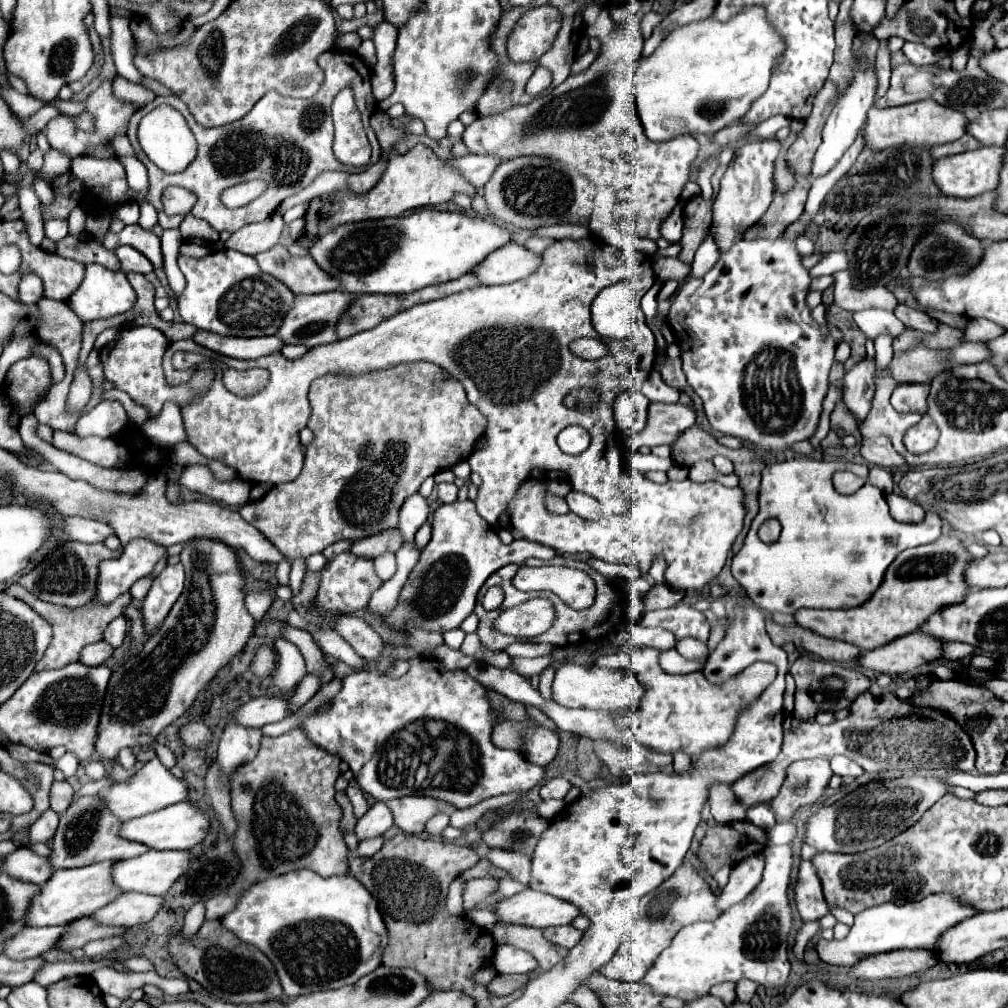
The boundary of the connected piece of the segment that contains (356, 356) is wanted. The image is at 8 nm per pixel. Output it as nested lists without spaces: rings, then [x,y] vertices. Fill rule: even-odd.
[[[590,238],[556,240],[542,256],[542,266],[524,280],[502,286],[480,286],[440,300],[416,304],[372,330],[310,348],[298,360],[288,360],[282,354],[258,360],[234,360],[216,354],[194,340],[170,342],[174,346],[166,348],[162,364],[166,365],[166,380],[176,380],[176,384],[190,378],[190,370],[180,372],[170,364],[176,350],[204,354],[236,370],[270,370],[268,386],[248,398],[230,394],[222,380],[216,378],[202,400],[182,410],[188,442],[206,458],[232,466],[246,482],[292,482],[298,478],[304,464],[298,432],[306,428],[311,414],[308,386],[312,380],[328,372],[358,376],[400,362],[426,360],[446,368],[456,380],[460,380],[468,400],[488,418],[488,430],[484,434],[486,448],[476,450],[468,458],[468,464],[472,472],[478,472],[482,478],[476,508],[490,526],[496,526],[498,516],[508,508],[524,480],[550,476],[542,472],[566,474],[574,490],[596,500],[624,496],[618,486],[624,476],[622,462],[610,458],[610,450],[616,446],[610,404],[618,392],[642,386],[652,370],[656,348],[654,344],[630,346],[628,340],[602,340],[602,336],[594,332],[590,304],[602,288],[620,280],[618,248],[606,246],[594,238],[592,242]],[[584,336],[604,342],[610,352],[596,362],[574,356],[568,344]],[[582,388],[594,390],[600,400],[592,408],[566,408],[562,404],[564,396]],[[570,424],[582,426],[592,436],[590,446],[578,456],[562,454],[556,444],[558,432]]]

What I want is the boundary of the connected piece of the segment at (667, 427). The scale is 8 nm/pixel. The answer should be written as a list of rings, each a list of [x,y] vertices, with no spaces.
[[[652,402],[646,428],[634,434],[638,442],[636,448],[674,444],[674,440],[678,440],[678,436],[694,424],[696,424],[696,410],[692,406],[686,406],[682,402],[674,404]]]

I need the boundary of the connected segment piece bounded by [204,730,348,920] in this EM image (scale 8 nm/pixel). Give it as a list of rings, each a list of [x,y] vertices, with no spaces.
[[[290,730],[276,740],[264,736],[260,768],[234,770],[230,778],[232,810],[238,820],[234,850],[242,860],[242,872],[226,892],[204,904],[206,920],[218,920],[232,912],[242,892],[270,876],[298,868],[310,868],[322,878],[348,872],[348,848],[338,828],[342,812],[334,800],[334,782],[340,776],[338,764],[340,758],[316,748],[306,732]]]

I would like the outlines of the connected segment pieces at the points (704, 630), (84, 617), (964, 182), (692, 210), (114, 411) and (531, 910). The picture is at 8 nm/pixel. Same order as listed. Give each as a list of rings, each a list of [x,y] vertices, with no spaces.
[[[680,602],[674,608],[650,611],[640,621],[640,625],[644,627],[653,627],[653,624],[655,627],[662,626],[670,630],[676,638],[692,636],[696,640],[706,642],[710,634],[710,624],[706,616],[694,610],[688,602]]]
[[[12,584],[12,586],[6,586],[4,592],[8,596],[14,596],[22,602],[26,602],[34,612],[38,612],[46,622],[52,624],[52,628],[56,630],[56,642],[52,642],[46,650],[46,654],[42,656],[42,660],[36,664],[36,670],[50,670],[50,668],[62,668],[74,660],[80,658],[80,652],[84,646],[88,644],[94,644],[94,642],[100,642],[102,636],[104,636],[104,630],[106,626],[122,616],[124,608],[130,604],[132,596],[130,594],[122,594],[118,600],[110,602],[110,604],[94,604],[94,606],[84,606],[84,608],[76,608],[76,610],[70,610],[70,608],[60,608],[60,606],[54,606],[54,604],[48,604],[48,602],[42,602],[38,600],[34,594],[30,594],[28,590],[24,590],[20,584]]]
[[[980,146],[972,152],[962,152],[956,156],[940,158],[934,162],[934,182],[948,196],[974,198],[984,192],[994,192],[998,188],[998,168],[1002,168],[1002,148],[998,146]]]
[[[702,196],[692,198],[686,206],[684,206],[684,234],[682,234],[682,252],[680,252],[680,260],[684,262],[692,262],[694,252],[698,250],[700,242],[706,236],[706,230],[710,226],[710,202],[702,200]]]
[[[104,400],[78,418],[78,424],[74,426],[72,434],[80,438],[86,436],[118,438],[122,432],[126,432],[126,428],[128,428],[128,416],[122,404],[114,400]]]
[[[524,890],[498,904],[498,920],[506,924],[522,924],[534,928],[564,926],[578,918],[582,912],[566,900],[558,900],[538,890]]]

